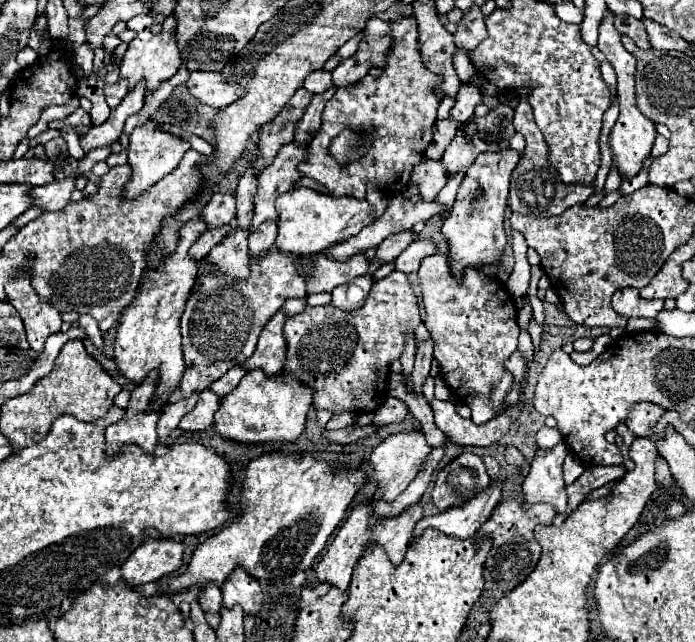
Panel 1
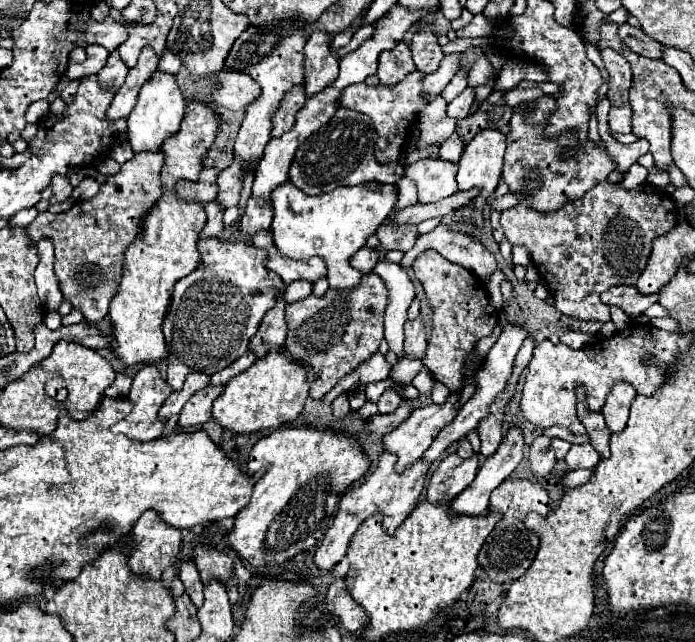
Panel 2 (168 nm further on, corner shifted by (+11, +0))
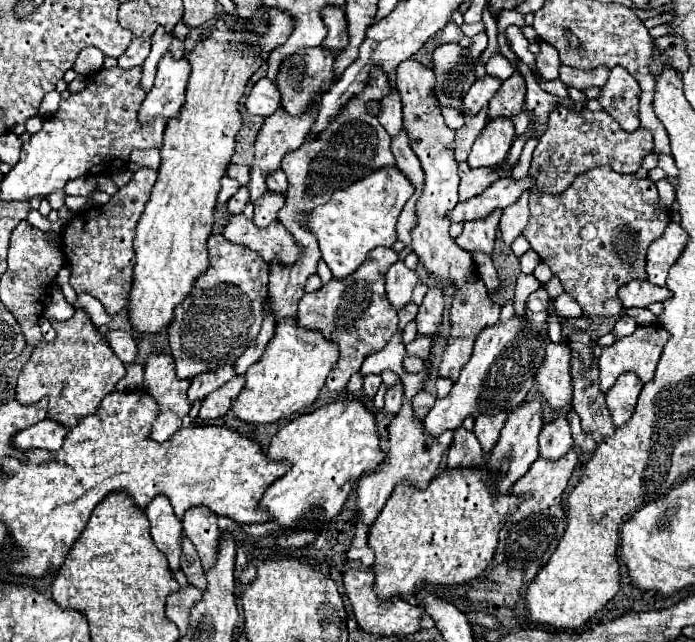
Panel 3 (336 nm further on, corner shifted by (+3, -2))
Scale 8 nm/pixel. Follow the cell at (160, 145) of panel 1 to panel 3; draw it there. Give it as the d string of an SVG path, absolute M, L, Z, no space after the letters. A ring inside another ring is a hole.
M165 56L159 60L155 84L139 110L139 124L147 124L157 116L163 116L165 120L179 116L185 102L189 72L191 66L185 58L173 60L171 56Z

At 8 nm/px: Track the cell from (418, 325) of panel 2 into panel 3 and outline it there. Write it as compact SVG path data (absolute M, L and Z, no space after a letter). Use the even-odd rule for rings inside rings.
M431 288L425 294L425 298L419 306L419 312L415 316L417 334L433 338L433 334L437 332L437 328L441 324L441 316L443 316L443 292L439 288Z

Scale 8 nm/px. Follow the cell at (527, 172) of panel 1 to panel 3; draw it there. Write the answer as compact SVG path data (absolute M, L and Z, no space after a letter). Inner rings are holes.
M557 106L549 114L547 128L539 138L533 152L533 162L529 176L541 194L561 194L571 186L577 174L593 170L597 166L611 166L619 174L635 174L641 166L641 158L653 150L653 136L643 128L635 132L625 132L607 112L591 110L569 110Z

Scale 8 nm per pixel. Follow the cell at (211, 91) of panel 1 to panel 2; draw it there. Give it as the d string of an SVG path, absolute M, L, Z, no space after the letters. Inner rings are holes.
M221 70L213 74L219 88L213 94L213 100L227 110L245 110L251 102L255 102L261 94L261 86L249 78L245 72L227 72Z

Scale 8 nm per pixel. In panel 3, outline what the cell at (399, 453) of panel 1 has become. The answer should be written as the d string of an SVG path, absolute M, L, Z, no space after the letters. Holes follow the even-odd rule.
M541 286L537 292L531 294L529 300L535 300L535 306L539 306L537 302L541 300L541 310L535 310L535 308L531 310L531 304L527 304L529 326L521 326L519 320L513 318L507 324L497 322L495 326L485 328L485 332L477 336L471 360L461 368L461 376L453 384L453 390L449 392L449 396L437 400L435 406L425 416L423 428L427 434L439 436L447 430L457 430L467 416L479 416L481 410L493 416L501 410L513 410L525 400L525 394L535 384L535 370L541 366L541 356L547 342L543 324L547 320L549 294Z

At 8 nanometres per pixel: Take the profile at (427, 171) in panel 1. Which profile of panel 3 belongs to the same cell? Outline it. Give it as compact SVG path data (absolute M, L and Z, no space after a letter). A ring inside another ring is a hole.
M467 162L459 164L459 176L461 176L461 186L459 186L459 198L461 200L469 200L471 196L477 196L483 192L483 188L487 188L489 184L493 184L495 180L505 176L505 162L501 164L501 168L497 168L497 172L485 172L485 170L473 170L469 168Z

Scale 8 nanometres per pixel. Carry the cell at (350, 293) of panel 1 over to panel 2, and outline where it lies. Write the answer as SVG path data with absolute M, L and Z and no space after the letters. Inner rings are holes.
M285 182L273 190L273 236L275 246L281 254L305 260L313 256L325 258L329 266L329 286L331 288L353 288L361 282L361 272L349 266L349 258L361 250L367 240L385 222L397 202L397 190L393 184L379 184L375 190L365 184L341 186L333 192L321 196L307 196L291 182Z

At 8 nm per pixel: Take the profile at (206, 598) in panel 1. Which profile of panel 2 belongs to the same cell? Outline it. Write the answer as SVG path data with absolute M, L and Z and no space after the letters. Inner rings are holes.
M185 560L181 564L179 578L181 578L183 586L185 586L185 592L191 596L193 604L195 606L201 606L201 602L203 602L203 582L199 578L199 572L197 572L193 560Z

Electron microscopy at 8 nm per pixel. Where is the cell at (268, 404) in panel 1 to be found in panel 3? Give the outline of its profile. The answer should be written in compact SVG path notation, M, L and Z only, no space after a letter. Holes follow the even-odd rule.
M287 318L277 324L275 336L267 344L261 360L247 370L245 386L231 402L231 410L247 424L273 424L291 418L317 400L321 388L325 386L325 378L337 360L339 350L333 342L325 340L321 334L299 328L295 320Z

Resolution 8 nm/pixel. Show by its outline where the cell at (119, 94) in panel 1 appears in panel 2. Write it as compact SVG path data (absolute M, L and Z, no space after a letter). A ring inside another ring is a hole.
M113 50L113 52L109 54L107 64L105 64L103 70L97 74L97 78L99 78L101 86L105 86L105 88L113 88L113 86L119 88L119 86L125 82L127 72L129 72L129 68L125 66L125 62L121 62L121 56L117 54L117 50Z

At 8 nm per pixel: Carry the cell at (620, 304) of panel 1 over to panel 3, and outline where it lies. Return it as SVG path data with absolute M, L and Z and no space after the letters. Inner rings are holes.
M635 280L635 282L629 282L619 288L619 300L623 302L625 308L633 308L633 306L645 308L653 302L663 302L669 296L671 294L669 294L667 286L663 286L663 288L653 286L647 280Z

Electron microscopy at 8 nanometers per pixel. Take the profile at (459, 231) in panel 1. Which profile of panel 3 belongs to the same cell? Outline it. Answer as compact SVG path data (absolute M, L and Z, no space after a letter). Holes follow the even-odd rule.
M495 118L485 124L467 158L471 168L497 168L509 154L515 128L509 118Z

